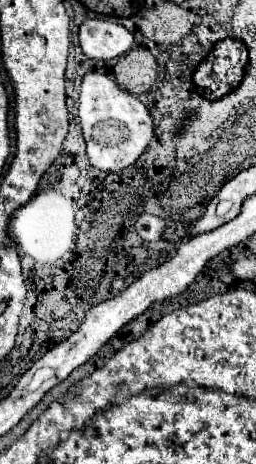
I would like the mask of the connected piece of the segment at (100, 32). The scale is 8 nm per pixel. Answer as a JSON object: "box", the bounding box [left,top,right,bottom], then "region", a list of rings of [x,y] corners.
{"box":[80,17,134,61],"region":[[[88,17],[80,25],[80,47],[84,55],[90,59],[110,61],[130,51],[132,45],[134,33],[120,23]]]}

